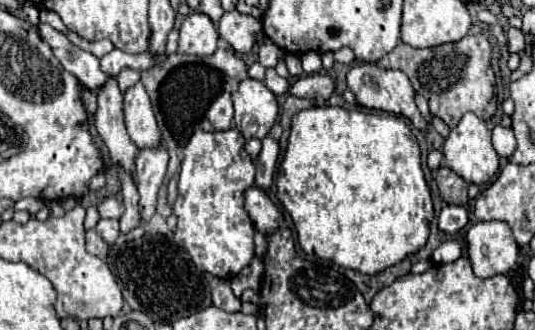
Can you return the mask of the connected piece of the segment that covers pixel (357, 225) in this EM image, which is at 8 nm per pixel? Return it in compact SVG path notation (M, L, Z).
M322 105L322 107L308 107L298 111L292 117L292 129L290 129L290 137L288 137L288 147L286 147L286 155L278 167L278 175L276 175L276 197L280 199L280 203L286 207L286 211L290 213L296 229L298 229L298 241L302 245L302 249L306 253L314 253L320 259L328 259L338 263L340 267L348 267L348 269L356 269L364 275L376 275L382 269L400 263L402 259L406 259L410 253L416 253L418 249L422 249L426 245L426 239L430 235L430 221L434 217L434 209L432 209L432 199L430 199L430 189L426 185L422 167L420 167L420 149L418 143L410 131L410 127L400 119L400 117L388 114L384 111L368 111L359 108L339 107L334 105Z

